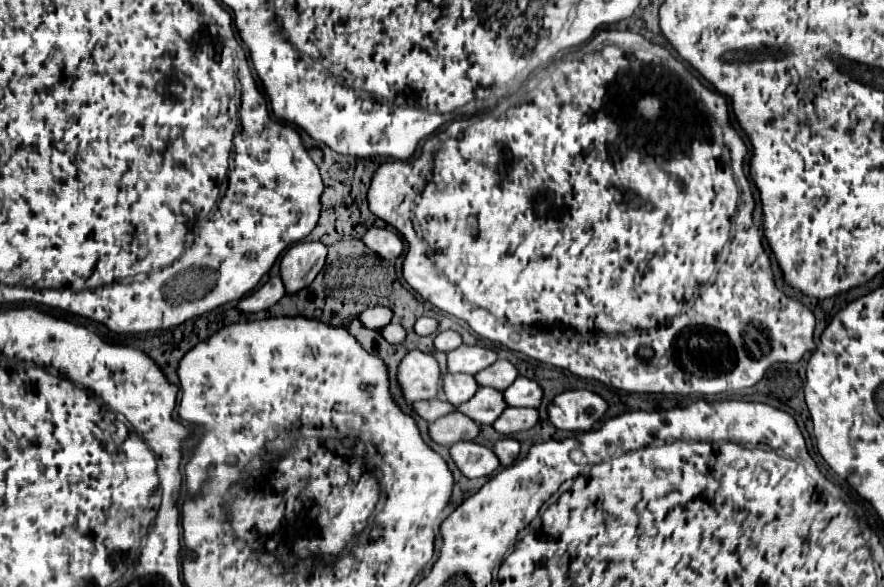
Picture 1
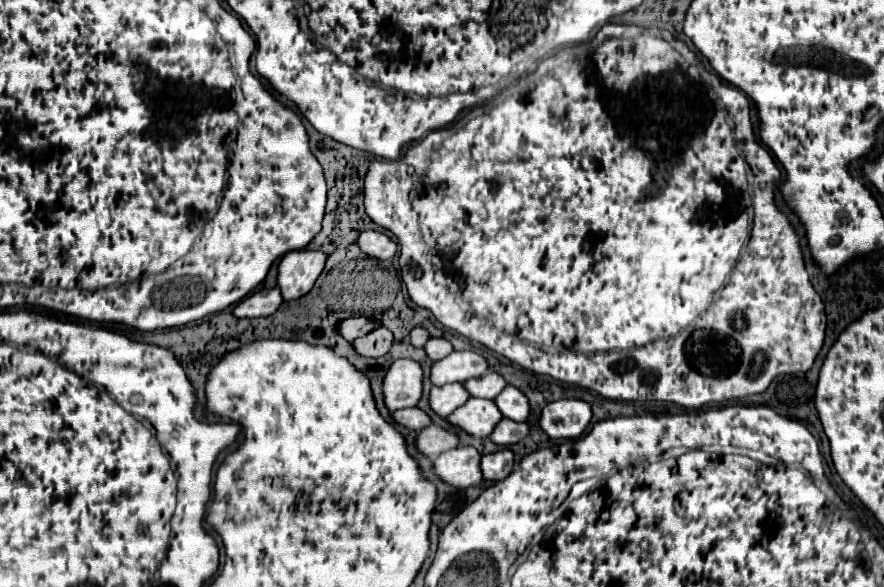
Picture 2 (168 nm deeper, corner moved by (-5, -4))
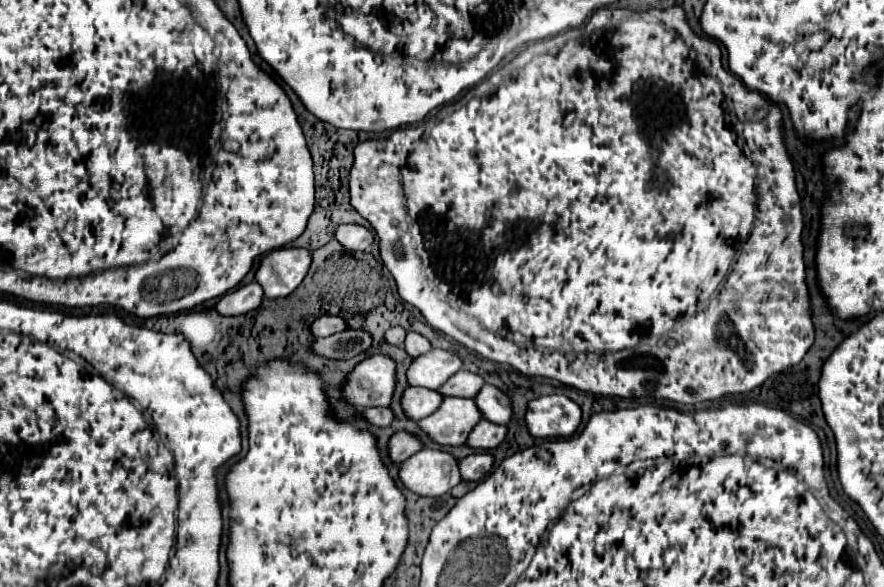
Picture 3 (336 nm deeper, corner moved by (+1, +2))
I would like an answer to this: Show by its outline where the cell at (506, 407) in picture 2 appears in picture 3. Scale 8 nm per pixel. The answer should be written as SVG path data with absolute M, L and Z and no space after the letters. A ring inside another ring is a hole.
M484 385L474 401L476 401L478 409L482 411L484 419L488 419L488 421L494 421L498 425L508 425L508 421L512 419L510 397L494 385Z

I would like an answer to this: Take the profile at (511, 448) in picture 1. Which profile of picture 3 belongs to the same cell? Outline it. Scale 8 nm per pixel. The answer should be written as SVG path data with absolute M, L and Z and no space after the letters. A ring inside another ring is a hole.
M472 453L460 459L460 473L466 481L478 481L486 477L494 467L494 457L490 453Z

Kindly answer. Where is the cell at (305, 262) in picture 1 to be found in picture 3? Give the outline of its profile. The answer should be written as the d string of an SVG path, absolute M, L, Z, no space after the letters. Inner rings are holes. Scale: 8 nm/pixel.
M282 247L268 253L256 271L256 281L262 285L264 297L276 299L290 295L306 277L310 263L312 255L308 249Z

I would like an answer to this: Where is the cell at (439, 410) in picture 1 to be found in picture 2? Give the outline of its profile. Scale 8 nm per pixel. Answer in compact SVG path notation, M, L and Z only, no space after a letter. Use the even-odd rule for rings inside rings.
M412 407L412 409L400 409L396 413L392 413L392 419L398 423L398 425L404 425L408 429L414 429L414 431L420 431L424 429L426 425L430 425L430 417L420 411L418 407Z

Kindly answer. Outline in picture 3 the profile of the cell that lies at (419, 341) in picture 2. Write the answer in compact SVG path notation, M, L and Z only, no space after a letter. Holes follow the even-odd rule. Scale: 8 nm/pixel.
M392 327L392 329L388 329L386 331L386 341L388 343L392 343L392 345L402 345L404 343L404 337L406 337L406 329L404 327Z

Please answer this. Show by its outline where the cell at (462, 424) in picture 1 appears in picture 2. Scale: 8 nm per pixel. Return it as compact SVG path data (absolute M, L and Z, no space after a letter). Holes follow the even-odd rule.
M428 425L416 435L414 445L416 445L416 449L420 453L434 459L444 451L458 447L458 437L454 433L450 433L450 431L446 431L446 429L440 429L436 425Z

